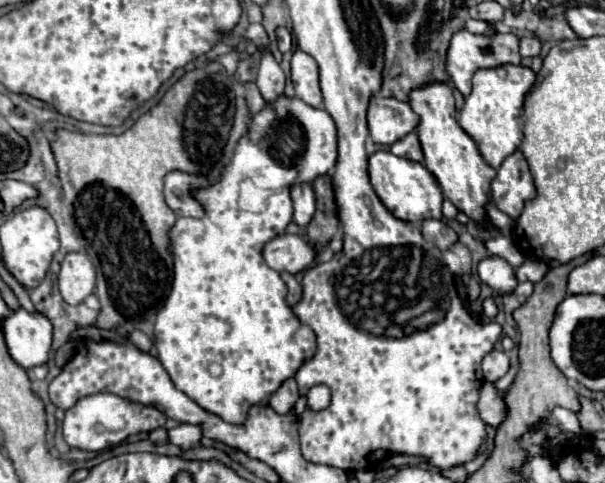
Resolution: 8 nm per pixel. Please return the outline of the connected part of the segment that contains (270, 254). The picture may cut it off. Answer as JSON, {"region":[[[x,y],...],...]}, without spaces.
{"region":[[[284,233],[264,245],[262,257],[270,269],[288,271],[288,273],[296,275],[298,271],[302,271],[304,267],[314,263],[316,251],[302,237]]]}

